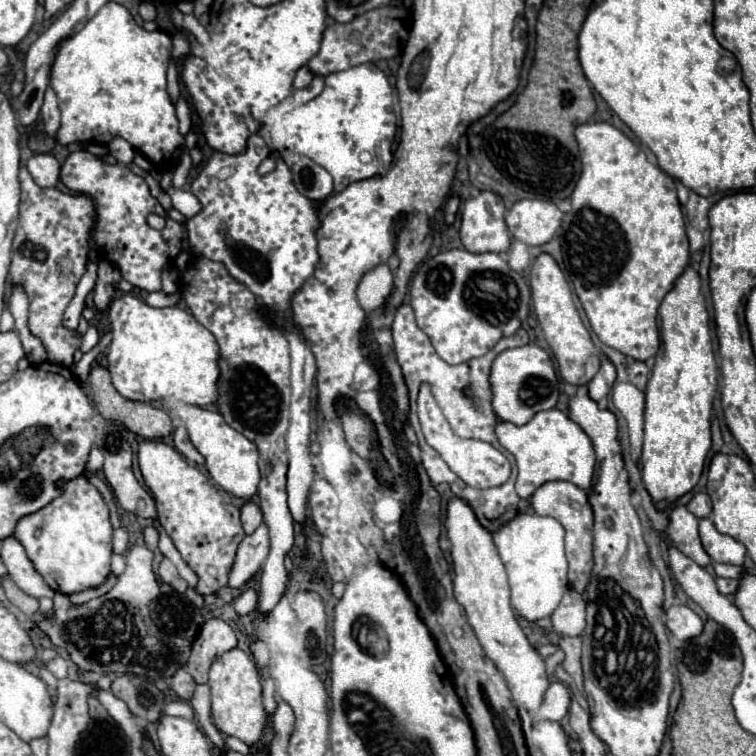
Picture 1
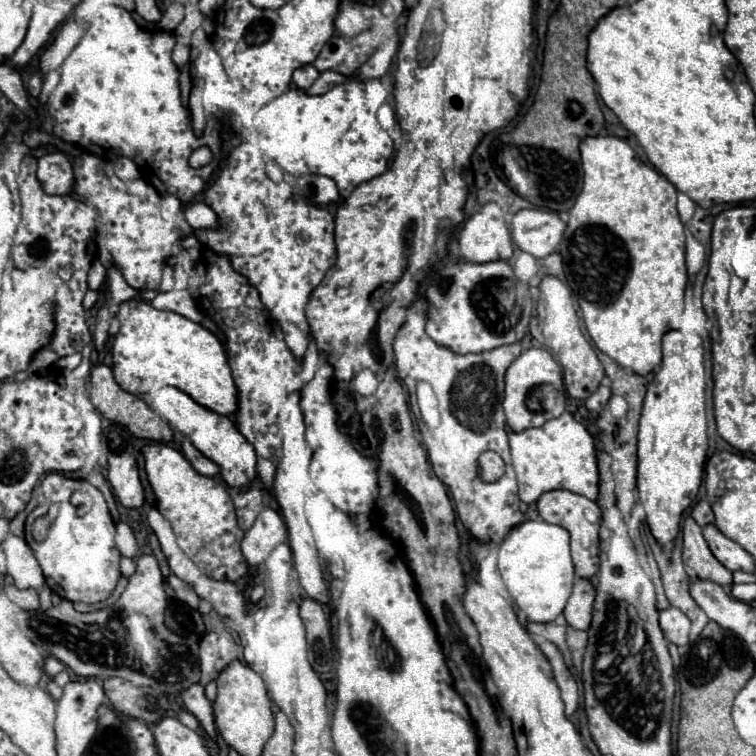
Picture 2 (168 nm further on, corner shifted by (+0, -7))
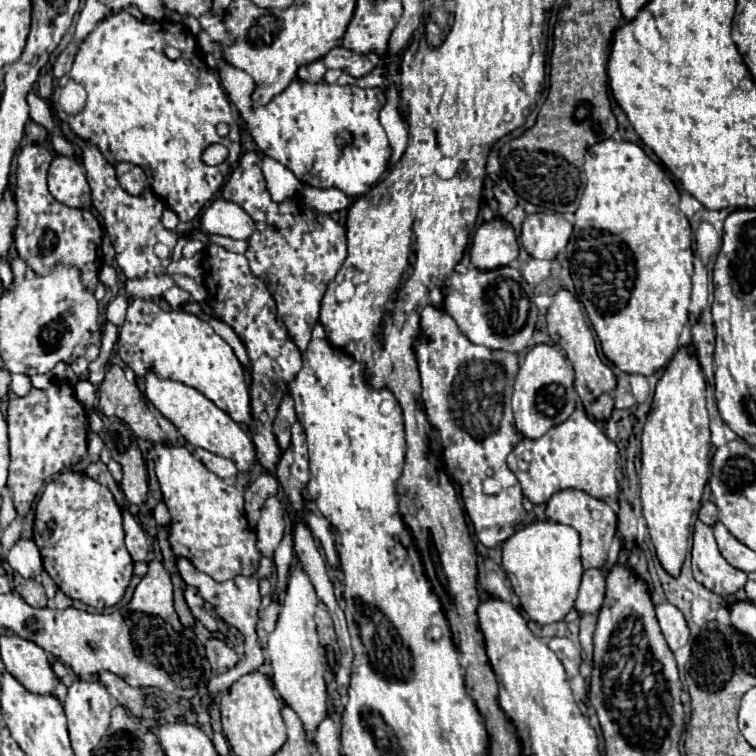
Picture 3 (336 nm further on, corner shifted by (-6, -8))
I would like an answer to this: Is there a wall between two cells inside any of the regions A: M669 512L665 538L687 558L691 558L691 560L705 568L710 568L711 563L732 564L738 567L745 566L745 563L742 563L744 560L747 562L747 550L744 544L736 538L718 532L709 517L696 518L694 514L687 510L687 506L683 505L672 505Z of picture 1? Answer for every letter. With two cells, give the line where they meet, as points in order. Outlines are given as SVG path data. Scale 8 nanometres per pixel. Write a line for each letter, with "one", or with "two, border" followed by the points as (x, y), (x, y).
A: two, border (699, 519), (698, 536), (701, 546), (711, 562)

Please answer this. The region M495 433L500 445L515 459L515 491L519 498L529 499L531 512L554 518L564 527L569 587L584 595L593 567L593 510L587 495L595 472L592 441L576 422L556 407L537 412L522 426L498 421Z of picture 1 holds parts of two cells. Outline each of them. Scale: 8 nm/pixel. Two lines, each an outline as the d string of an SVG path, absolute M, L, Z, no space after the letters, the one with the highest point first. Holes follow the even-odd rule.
M556 407L537 412L531 420L516 426L498 421L495 426L497 440L515 459L517 477L515 491L521 499L530 499L545 482L572 482L581 490L588 491L593 484L595 452L586 432Z
M545 482L529 499L530 510L539 516L549 516L558 520L565 531L565 555L569 570L567 578L572 591L584 595L593 567L593 510L588 501L587 491L581 490L572 482Z

